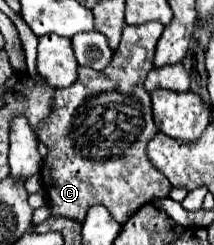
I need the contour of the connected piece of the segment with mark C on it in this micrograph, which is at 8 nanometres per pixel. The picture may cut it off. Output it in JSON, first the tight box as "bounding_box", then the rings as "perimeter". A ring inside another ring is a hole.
{"bounding_box":[37,23,171,223],"perimeter":[[[143,23],[135,27],[127,25],[123,29],[119,49],[103,71],[79,67],[77,81],[71,87],[55,89],[49,117],[41,121],[41,125],[37,125],[37,137],[49,149],[41,167],[41,185],[53,215],[85,221],[85,213],[91,205],[105,205],[113,213],[113,217],[123,223],[139,207],[143,207],[151,199],[167,197],[167,193],[171,191],[169,179],[157,173],[157,169],[153,169],[151,161],[145,155],[145,147],[155,137],[157,127],[153,125],[151,97],[145,91],[143,81],[153,69],[153,53],[161,33],[161,23]]]}

